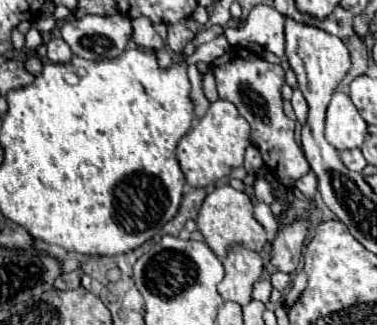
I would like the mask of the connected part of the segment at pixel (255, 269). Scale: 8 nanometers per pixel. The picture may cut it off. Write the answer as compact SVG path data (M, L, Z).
M234 246L226 256L224 280L218 284L218 292L224 300L246 304L252 300L252 284L262 274L262 258L258 252L246 250L244 246Z

